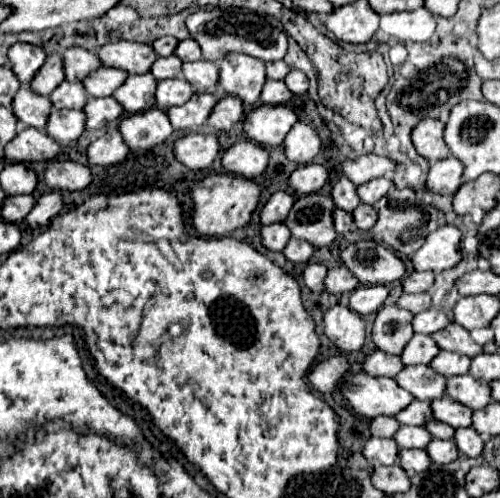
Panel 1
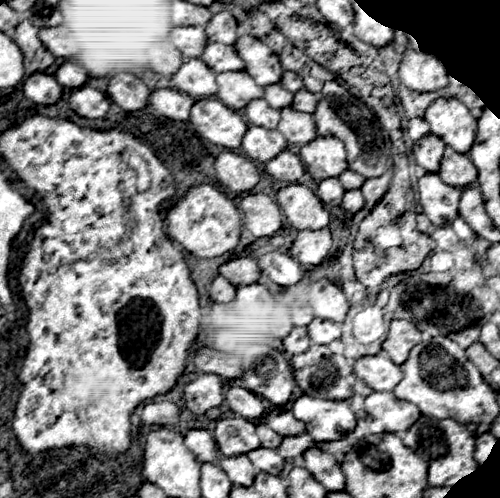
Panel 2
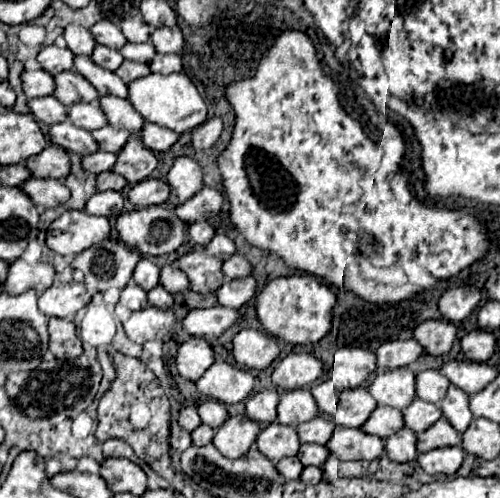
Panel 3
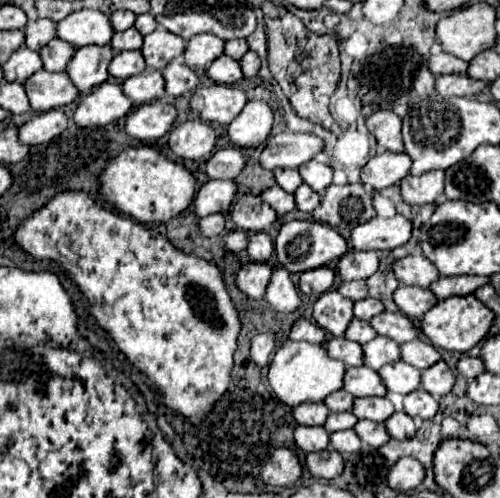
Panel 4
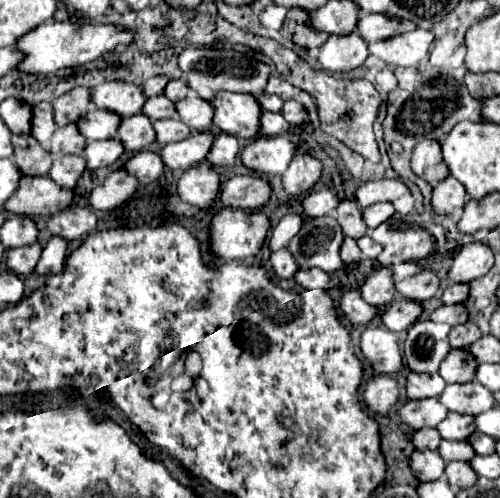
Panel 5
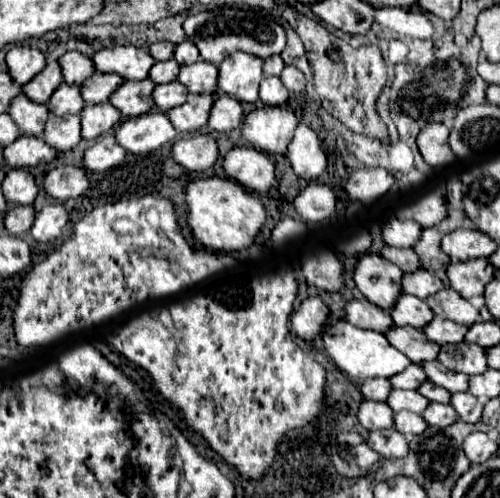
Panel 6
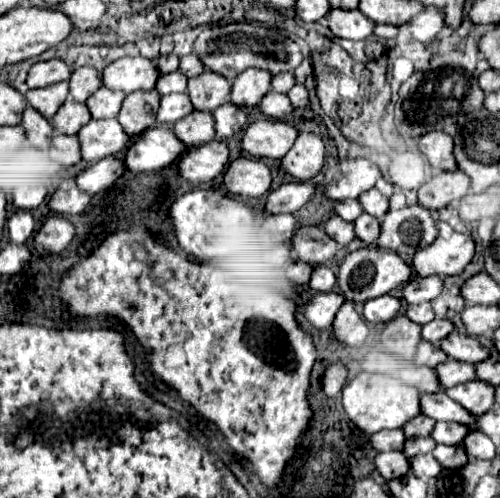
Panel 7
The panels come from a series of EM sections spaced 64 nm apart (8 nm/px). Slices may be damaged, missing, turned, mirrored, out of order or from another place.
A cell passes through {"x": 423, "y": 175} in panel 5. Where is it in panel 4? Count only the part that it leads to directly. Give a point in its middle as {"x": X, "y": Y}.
{"x": 385, "y": 125}

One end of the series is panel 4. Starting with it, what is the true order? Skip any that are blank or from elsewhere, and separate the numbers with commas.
4, 7, 3, 2, 6, 1, 5

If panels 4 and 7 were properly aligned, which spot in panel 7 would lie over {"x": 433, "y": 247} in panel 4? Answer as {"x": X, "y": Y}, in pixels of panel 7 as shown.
{"x": 492, "y": 264}

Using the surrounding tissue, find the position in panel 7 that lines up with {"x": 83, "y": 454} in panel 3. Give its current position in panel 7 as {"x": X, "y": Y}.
{"x": 401, "y": 40}

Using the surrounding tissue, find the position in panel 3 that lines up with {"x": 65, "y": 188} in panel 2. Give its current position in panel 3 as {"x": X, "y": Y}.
{"x": 421, "y": 224}

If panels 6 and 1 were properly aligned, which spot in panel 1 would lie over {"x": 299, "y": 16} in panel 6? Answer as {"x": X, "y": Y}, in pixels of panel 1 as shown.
{"x": 302, "y": 25}

